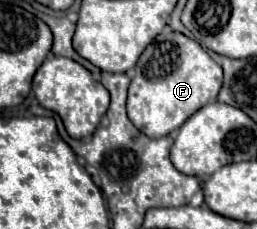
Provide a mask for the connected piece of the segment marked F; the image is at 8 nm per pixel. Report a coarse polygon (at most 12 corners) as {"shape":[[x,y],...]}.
{"shape":[[164,30],[128,88],[148,138],[216,100],[222,68],[192,38]]}

